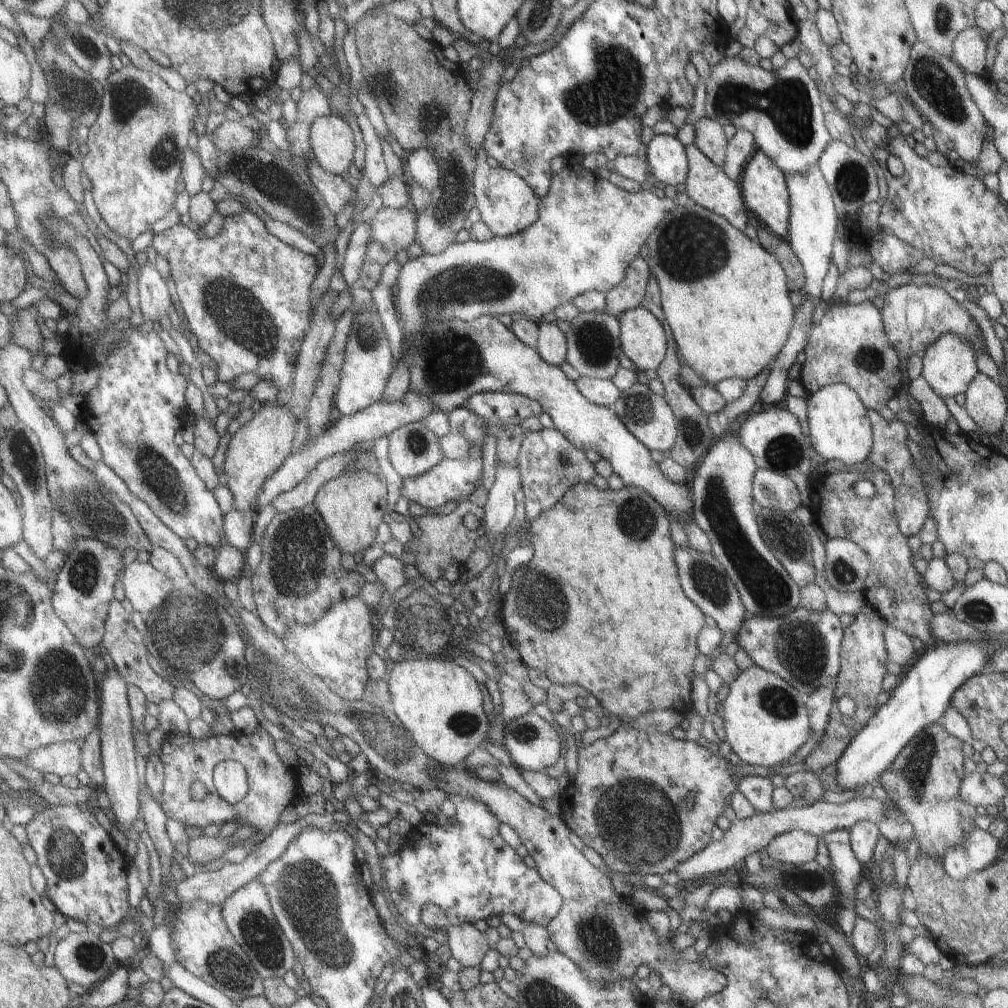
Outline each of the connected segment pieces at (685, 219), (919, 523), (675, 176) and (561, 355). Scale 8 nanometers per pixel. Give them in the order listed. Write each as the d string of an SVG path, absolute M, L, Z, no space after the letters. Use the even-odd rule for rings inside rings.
M690 198L687 204L675 206L664 216L645 246L648 268L660 288L660 306L683 363L708 384L729 378L750 380L769 368L788 340L796 304L784 268L766 248L754 243L723 216L702 208Z
M868 410L868 418L872 424L872 448L870 454L863 461L868 463L866 470L883 470L888 474L894 488L894 518L900 532L909 537L918 534L927 518L930 518L930 504L920 480L920 472L914 466L914 461L907 446L908 428L901 420L886 420L875 410Z
M654 135L646 150L648 168L660 186L678 186L685 182L689 164L686 148L677 136Z
M545 318L539 321L538 340L535 348L544 362L552 366L561 366L568 352L566 334L558 328L555 321Z

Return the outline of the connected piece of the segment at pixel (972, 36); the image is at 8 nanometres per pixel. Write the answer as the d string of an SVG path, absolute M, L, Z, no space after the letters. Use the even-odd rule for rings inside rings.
M975 27L962 30L954 38L954 46L952 46L950 56L951 60L956 62L960 68L968 74L975 74L976 76L985 76L987 70L988 46L982 37L982 33L982 30L976 30Z

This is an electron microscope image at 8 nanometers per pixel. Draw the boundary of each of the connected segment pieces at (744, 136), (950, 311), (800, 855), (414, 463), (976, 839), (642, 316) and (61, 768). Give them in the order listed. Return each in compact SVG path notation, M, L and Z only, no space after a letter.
M738 128L728 142L726 160L724 160L724 167L722 168L732 182L739 184L747 160L755 151L756 144L752 134L747 130Z
M929 284L896 286L896 289L889 289L882 296L882 301L883 308L880 308L880 314L882 314L886 336L888 336L888 342L894 346L894 350L898 352L900 360L912 362L914 358L923 355L926 348L936 342L942 334L952 332L952 334L964 336L972 344L972 348L976 352L979 372L996 380L1000 370L979 339L981 328L970 313L964 310L946 290Z
M794 829L778 834L766 846L766 852L769 858L787 866L808 864L816 860L818 842L820 842L819 836Z
M422 420L410 422L390 435L389 460L402 478L418 478L444 459L440 436Z
M976 827L966 836L968 838L964 844L948 848L942 858L944 870L952 880L964 880L970 876L970 872L990 866L990 862L996 862L1000 852L1000 841L990 836L987 830Z
M640 305L619 316L620 346L641 371L657 369L666 354L666 335L660 321Z
M72 741L44 746L34 752L28 760L19 762L42 774L57 774L62 778L66 775L80 774L80 770L84 769L83 758L83 747Z

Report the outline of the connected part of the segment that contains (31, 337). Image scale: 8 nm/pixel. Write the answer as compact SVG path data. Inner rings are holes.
M34 304L28 308L20 308L18 313L12 319L12 328L14 328L14 338L16 344L22 348L28 348L36 356L45 354L43 340L46 339L37 324L37 319L42 319L42 314L34 308Z

